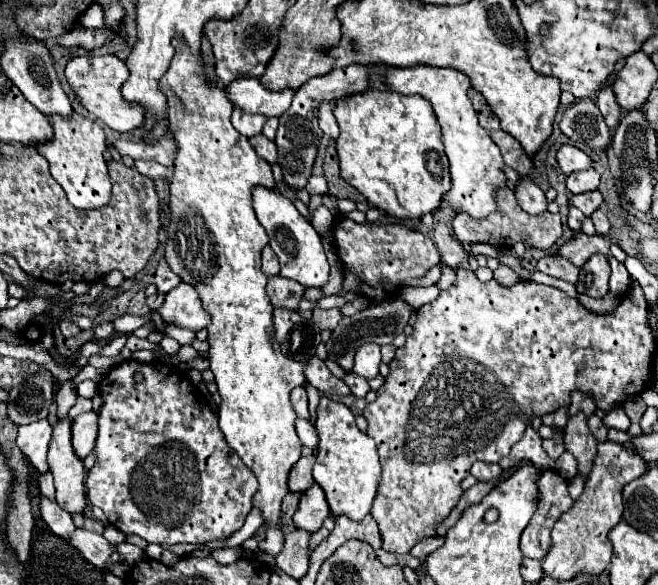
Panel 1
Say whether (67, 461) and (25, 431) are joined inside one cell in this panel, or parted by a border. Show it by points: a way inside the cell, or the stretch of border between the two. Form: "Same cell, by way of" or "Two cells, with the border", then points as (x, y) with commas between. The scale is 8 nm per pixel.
Two cells, with the border (49, 470), (47, 457), (49, 445), (52, 439), (53, 428)

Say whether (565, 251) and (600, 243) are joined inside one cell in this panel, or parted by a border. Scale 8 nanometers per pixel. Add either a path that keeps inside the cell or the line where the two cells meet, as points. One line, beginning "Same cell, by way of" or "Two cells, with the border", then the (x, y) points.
Same cell, by way of (582, 246)

